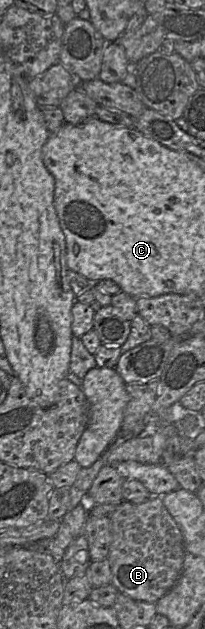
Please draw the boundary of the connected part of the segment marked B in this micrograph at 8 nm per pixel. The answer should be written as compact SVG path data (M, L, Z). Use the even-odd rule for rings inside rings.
M162 496L141 502L123 500L110 514L112 542L109 561L111 584L130 598L156 603L175 584L184 561L183 534L163 504Z

